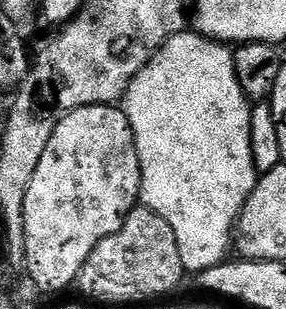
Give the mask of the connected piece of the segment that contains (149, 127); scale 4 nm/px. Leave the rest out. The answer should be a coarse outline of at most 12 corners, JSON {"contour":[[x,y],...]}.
{"contour":[[173,36],[129,84],[142,205],[219,266],[257,181],[230,45]]}

